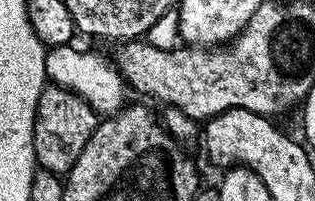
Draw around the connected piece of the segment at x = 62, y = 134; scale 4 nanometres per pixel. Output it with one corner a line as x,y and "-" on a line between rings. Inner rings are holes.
45,86
36,106
36,120
32,134
37,164
59,177
67,176
74,161
78,161
82,149
86,149
86,141
90,141
97,122
97,111
83,97
64,87

